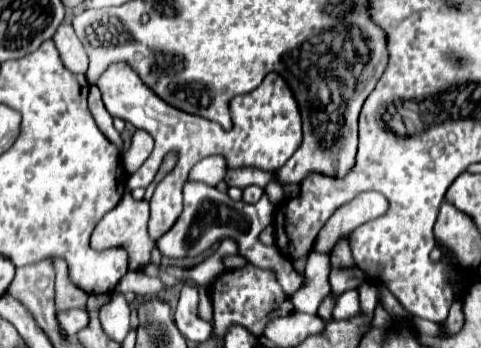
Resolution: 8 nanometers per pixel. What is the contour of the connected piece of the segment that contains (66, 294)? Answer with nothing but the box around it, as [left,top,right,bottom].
[50,257,88,315]

